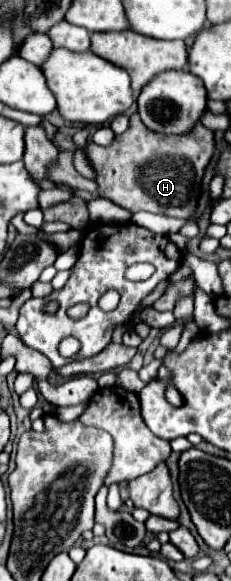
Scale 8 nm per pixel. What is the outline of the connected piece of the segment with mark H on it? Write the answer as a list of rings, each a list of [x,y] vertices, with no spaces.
[[[134,113],[130,117],[130,127],[122,133],[116,135],[114,143],[108,147],[100,147],[96,143],[86,145],[86,159],[96,171],[96,183],[98,183],[98,195],[104,199],[114,201],[116,205],[130,209],[132,213],[136,211],[150,211],[150,213],[162,213],[172,211],[172,217],[178,219],[188,219],[196,211],[196,203],[200,197],[200,181],[204,175],[204,169],[208,161],[214,155],[214,131],[206,129],[202,123],[196,123],[190,133],[182,135],[164,135],[164,133],[154,133],[150,131]]]

